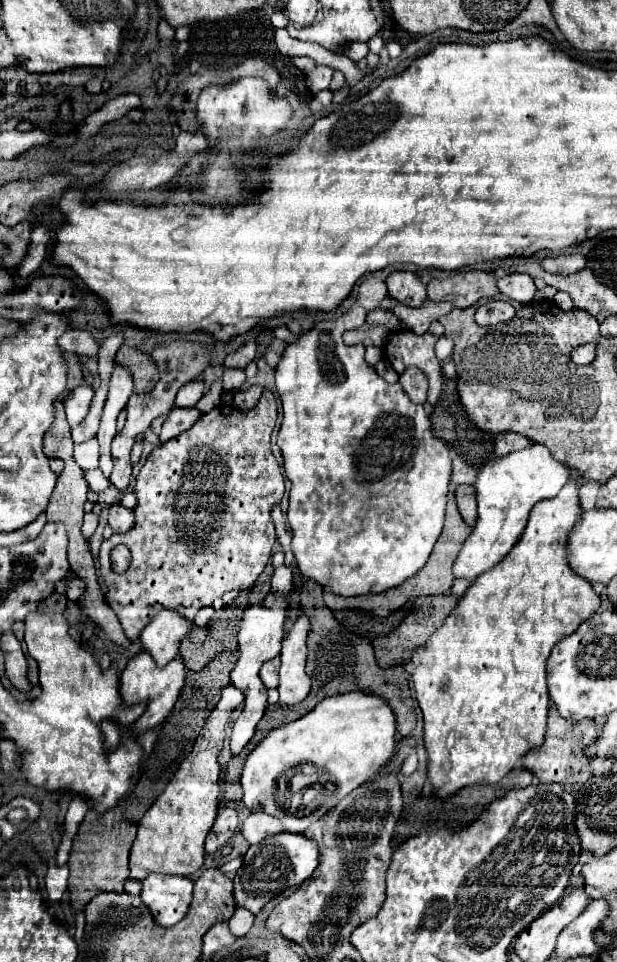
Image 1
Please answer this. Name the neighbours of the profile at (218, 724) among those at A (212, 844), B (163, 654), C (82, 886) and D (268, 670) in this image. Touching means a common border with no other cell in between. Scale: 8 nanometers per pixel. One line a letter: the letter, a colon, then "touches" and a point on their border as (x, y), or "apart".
A: touches (204, 847)
B: apart
C: touches (130, 851)
D: apart

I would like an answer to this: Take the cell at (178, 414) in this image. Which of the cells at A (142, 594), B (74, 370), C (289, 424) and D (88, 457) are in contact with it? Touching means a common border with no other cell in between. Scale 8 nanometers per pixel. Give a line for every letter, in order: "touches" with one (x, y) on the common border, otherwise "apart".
A: touches (183, 432)
B: apart
C: apart
D: apart

